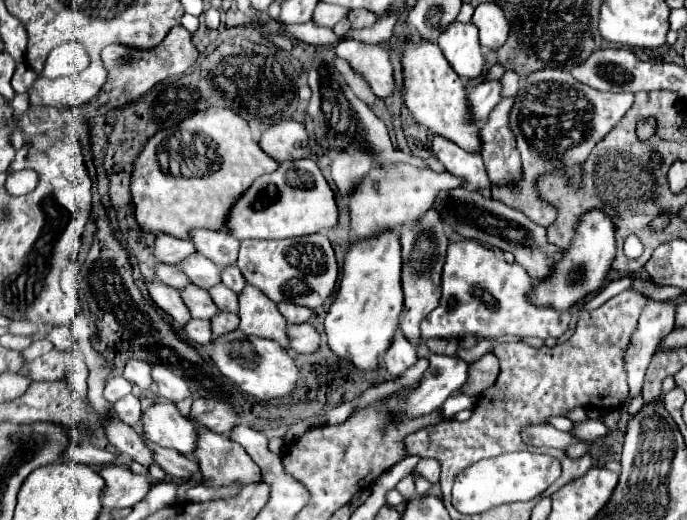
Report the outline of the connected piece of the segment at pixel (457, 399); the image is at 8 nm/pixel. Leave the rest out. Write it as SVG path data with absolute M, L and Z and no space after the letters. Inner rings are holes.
M466 395L450 396L441 406L441 414L444 421L452 419L456 413L462 410L471 410L476 404L477 398Z

